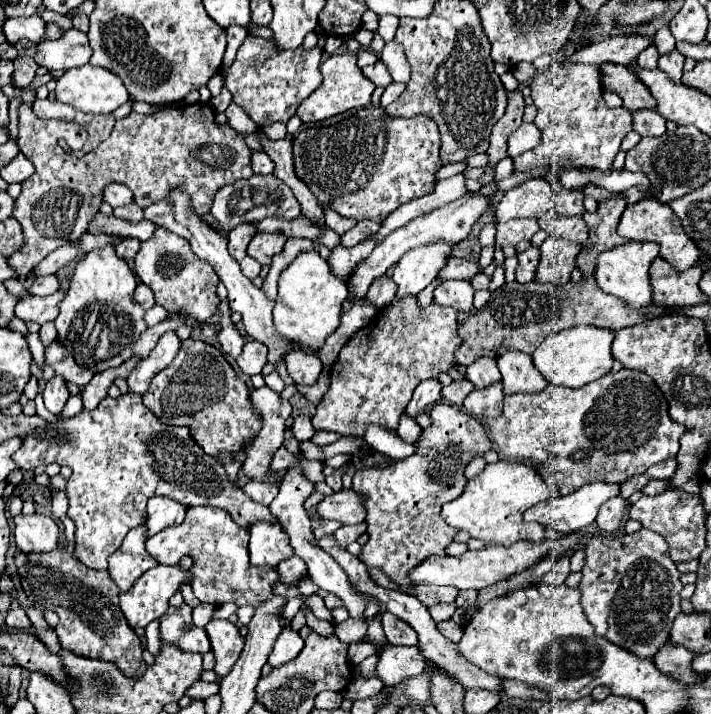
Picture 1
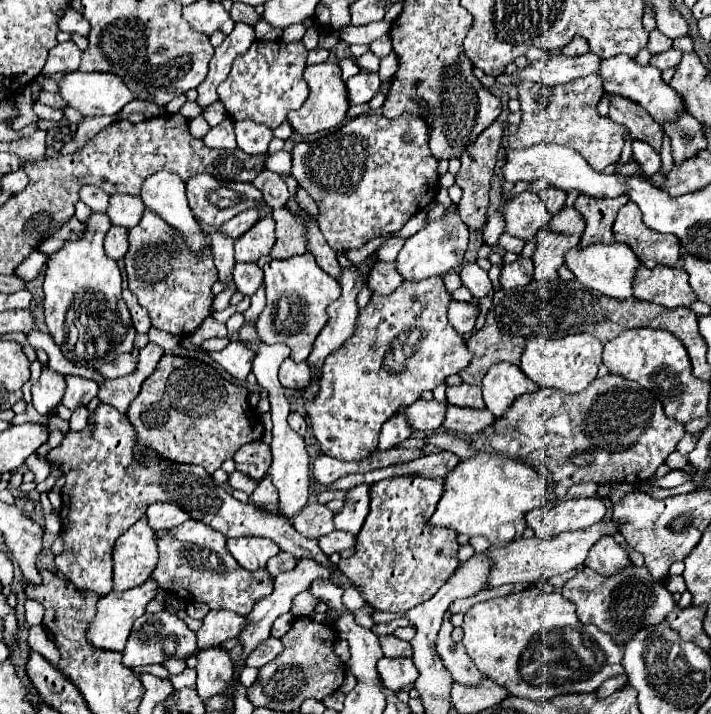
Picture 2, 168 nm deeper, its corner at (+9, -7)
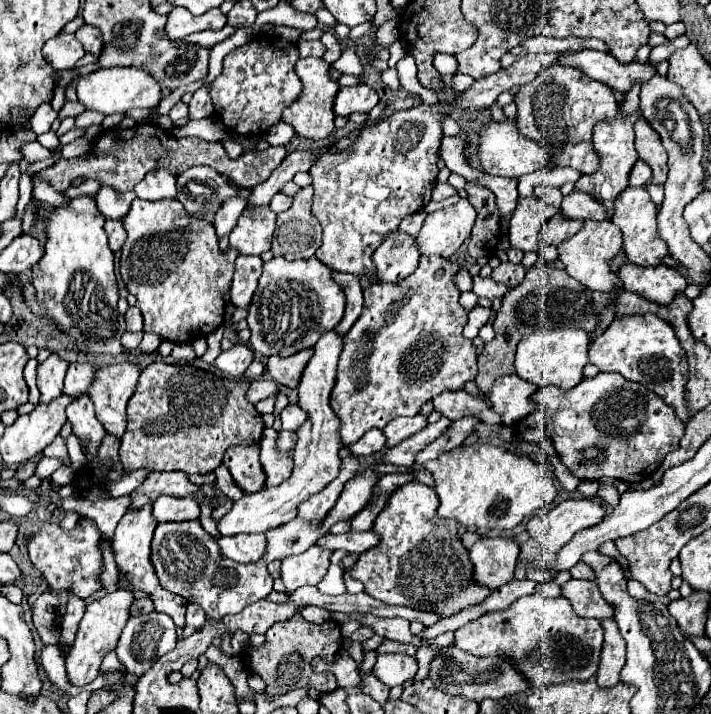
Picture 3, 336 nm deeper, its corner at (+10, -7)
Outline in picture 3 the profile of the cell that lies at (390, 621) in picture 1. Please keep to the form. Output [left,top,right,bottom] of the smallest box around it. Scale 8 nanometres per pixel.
[379,640,417,656]

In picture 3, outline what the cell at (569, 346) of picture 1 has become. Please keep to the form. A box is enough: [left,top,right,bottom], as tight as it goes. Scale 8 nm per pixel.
[515,328,591,390]

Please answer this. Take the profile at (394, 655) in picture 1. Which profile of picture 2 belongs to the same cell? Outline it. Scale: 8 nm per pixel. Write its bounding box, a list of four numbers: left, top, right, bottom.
[378,658,418,692]

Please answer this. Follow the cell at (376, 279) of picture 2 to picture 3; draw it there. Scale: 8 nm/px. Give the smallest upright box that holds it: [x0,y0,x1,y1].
[373,230,419,284]

